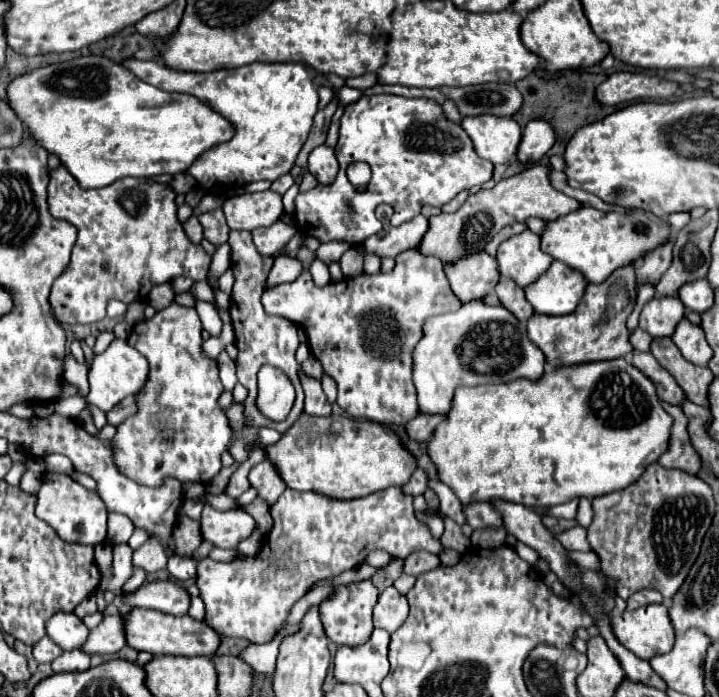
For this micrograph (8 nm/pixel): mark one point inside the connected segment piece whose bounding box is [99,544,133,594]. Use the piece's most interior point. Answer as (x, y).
(122, 555)

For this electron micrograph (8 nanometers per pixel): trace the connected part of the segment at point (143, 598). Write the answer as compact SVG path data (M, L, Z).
M155 580L139 586L135 592L127 592L123 596L123 604L129 608L149 608L165 614L187 614L173 610L187 610L189 594L173 580Z

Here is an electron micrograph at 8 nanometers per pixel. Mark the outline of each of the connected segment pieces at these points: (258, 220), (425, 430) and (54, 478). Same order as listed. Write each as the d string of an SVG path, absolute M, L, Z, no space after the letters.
M271 190L255 194L239 194L223 202L223 212L227 226L231 230L255 230L261 226L271 226L283 214L281 194Z
M417 414L411 422L405 424L405 432L411 440L427 442L435 430L435 426L443 420L443 416L429 416L429 414Z
M43 474L41 488L37 492L35 514L45 520L65 542L97 546L107 538L107 508L97 492L91 492L77 484L67 474Z

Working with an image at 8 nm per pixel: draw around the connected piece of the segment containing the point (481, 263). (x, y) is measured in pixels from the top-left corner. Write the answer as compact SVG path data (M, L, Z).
M477 252L469 258L463 258L463 262L447 266L445 274L453 294L461 302L485 298L491 292L491 284L495 288L499 282L499 266L487 252Z

